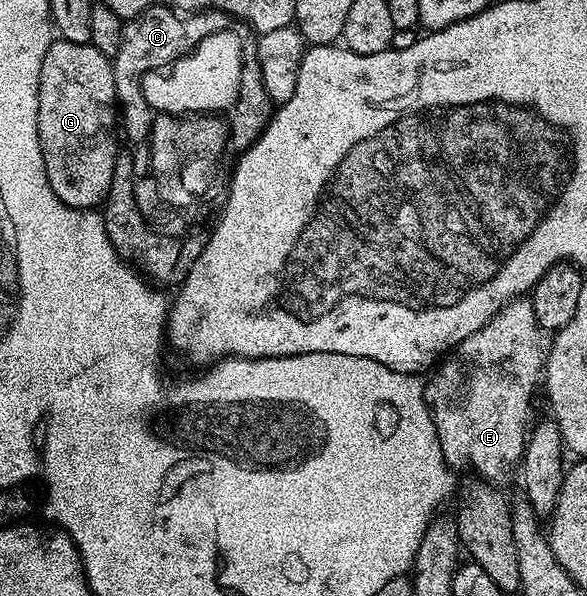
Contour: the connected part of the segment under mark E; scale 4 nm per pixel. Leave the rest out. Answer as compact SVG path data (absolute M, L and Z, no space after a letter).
M531 297L513 298L490 321L482 324L478 332L459 342L431 371L432 379L427 379L424 399L428 402L434 428L438 432L442 456L453 471L473 470L477 479L489 484L501 484L507 480L511 470L513 473L520 455L524 453L526 431L530 426L528 409L532 406L532 393L536 390L536 382L538 386L546 358L545 347L540 347L540 337L542 331L534 316Z

